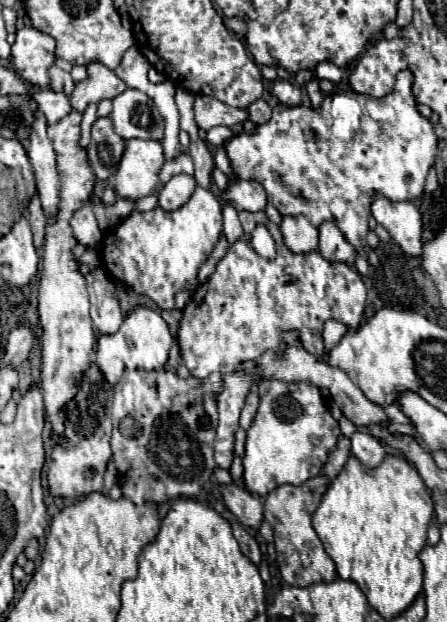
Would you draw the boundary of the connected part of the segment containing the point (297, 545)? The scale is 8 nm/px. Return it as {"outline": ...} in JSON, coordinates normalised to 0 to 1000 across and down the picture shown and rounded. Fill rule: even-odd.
{"outline":[[[758,703],[754,722],[736,728],[736,741],[723,751],[718,764],[705,770],[691,770],[673,783],[655,780],[629,780],[615,789],[606,789],[593,802],[593,838],[602,841],[611,860],[615,860],[615,883],[620,883],[620,908],[624,921],[638,937],[660,941],[660,944],[687,944],[691,937],[714,937],[714,934],[745,934],[749,931],[749,912],[745,902],[727,892],[718,870],[709,867],[700,847],[696,847],[696,831],[705,818],[718,809],[718,799],[736,780],[736,773],[767,754],[772,748],[772,732],[781,732],[781,706]]]}

